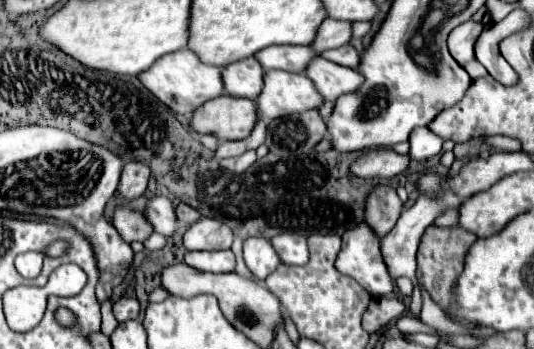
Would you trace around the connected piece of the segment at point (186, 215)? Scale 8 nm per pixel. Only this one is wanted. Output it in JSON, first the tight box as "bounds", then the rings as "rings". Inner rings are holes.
{"bounds":[175,203,201,225],"rings":[[[179,203],[177,207],[175,207],[175,213],[177,213],[177,221],[179,223],[187,223],[187,225],[191,225],[193,221],[197,221],[199,217],[201,217],[201,213],[197,211],[197,209],[193,209],[193,207],[189,207],[189,205],[185,205],[185,203]]]}

